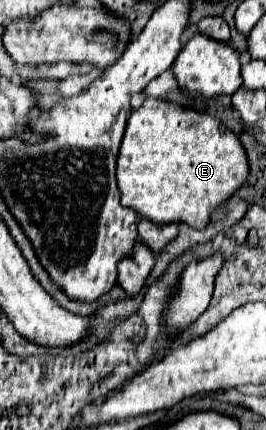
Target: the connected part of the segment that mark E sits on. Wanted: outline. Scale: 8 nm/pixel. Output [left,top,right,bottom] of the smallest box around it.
[117,97,249,229]

